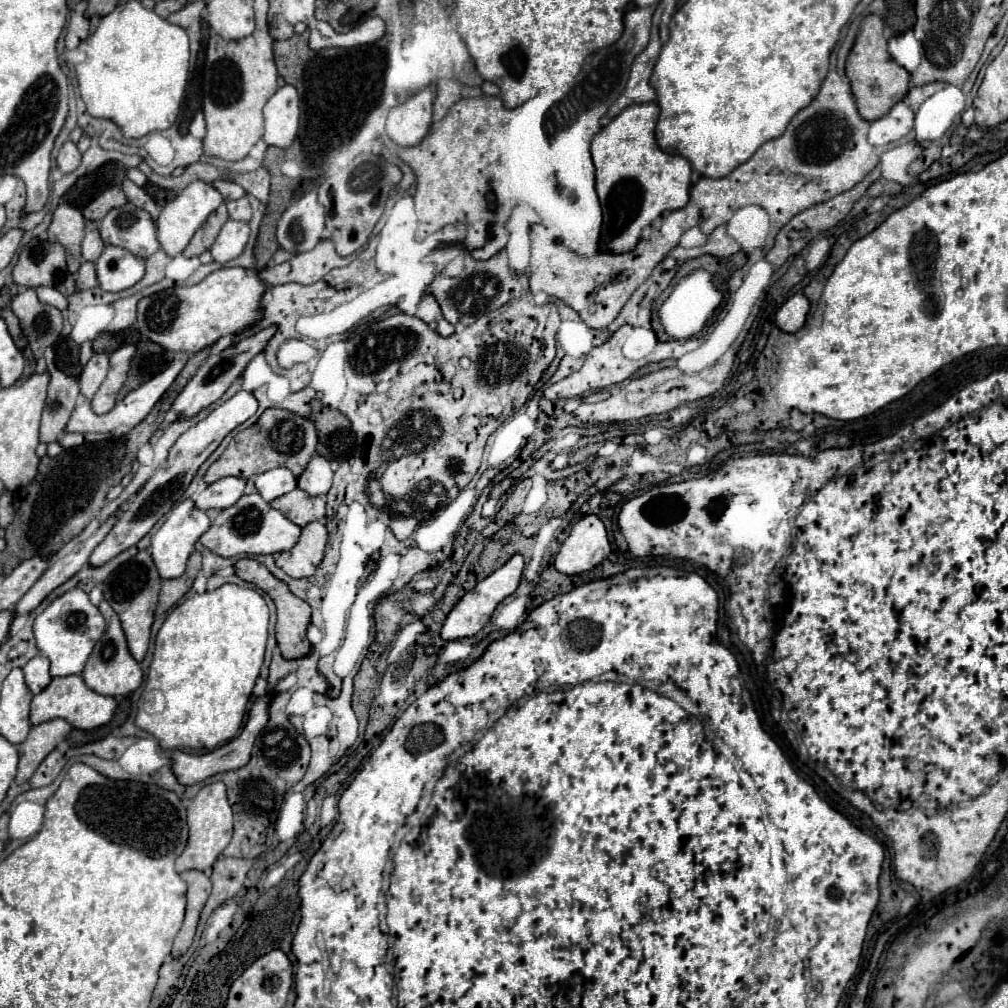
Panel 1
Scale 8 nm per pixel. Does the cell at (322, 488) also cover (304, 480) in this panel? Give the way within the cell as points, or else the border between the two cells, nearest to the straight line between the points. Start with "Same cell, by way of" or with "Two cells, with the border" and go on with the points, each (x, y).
Same cell, by way of (311, 486)

